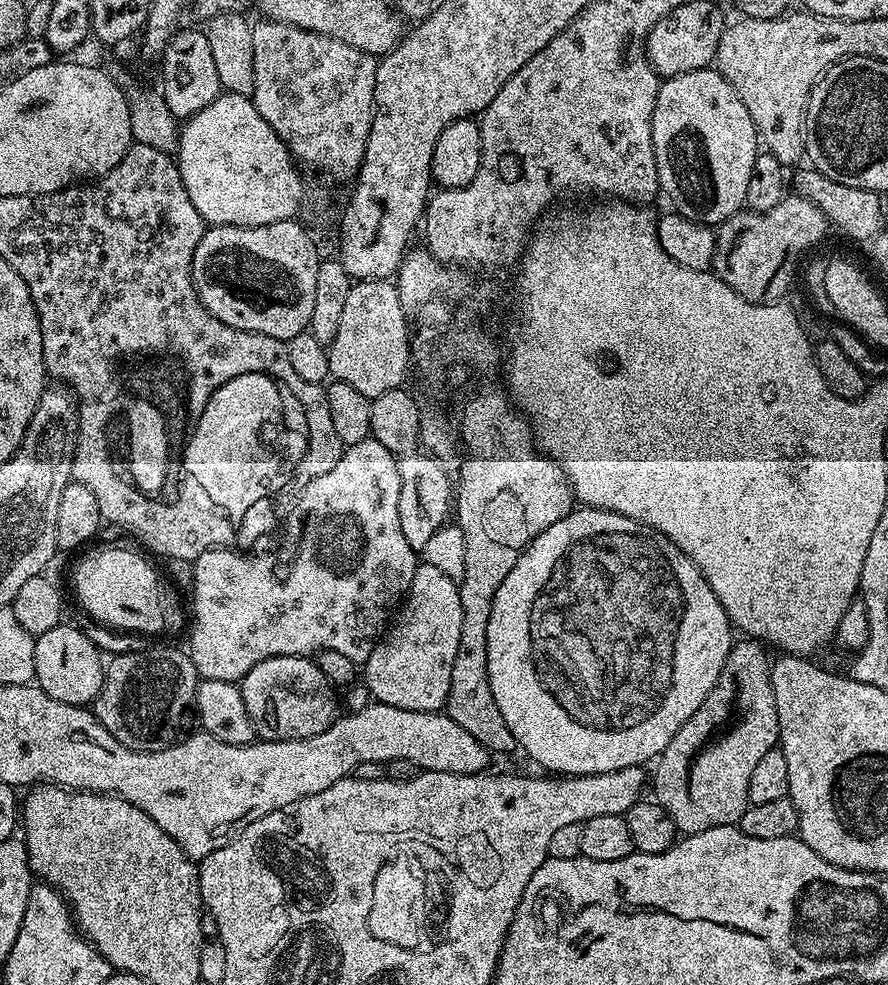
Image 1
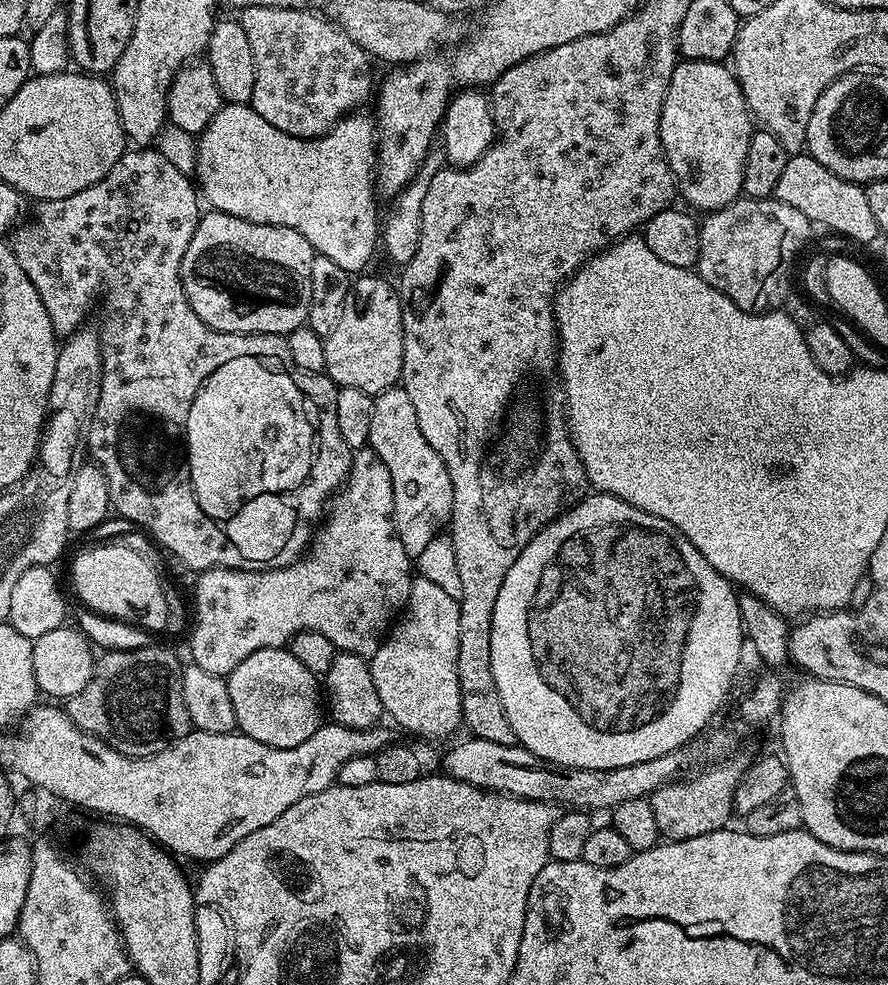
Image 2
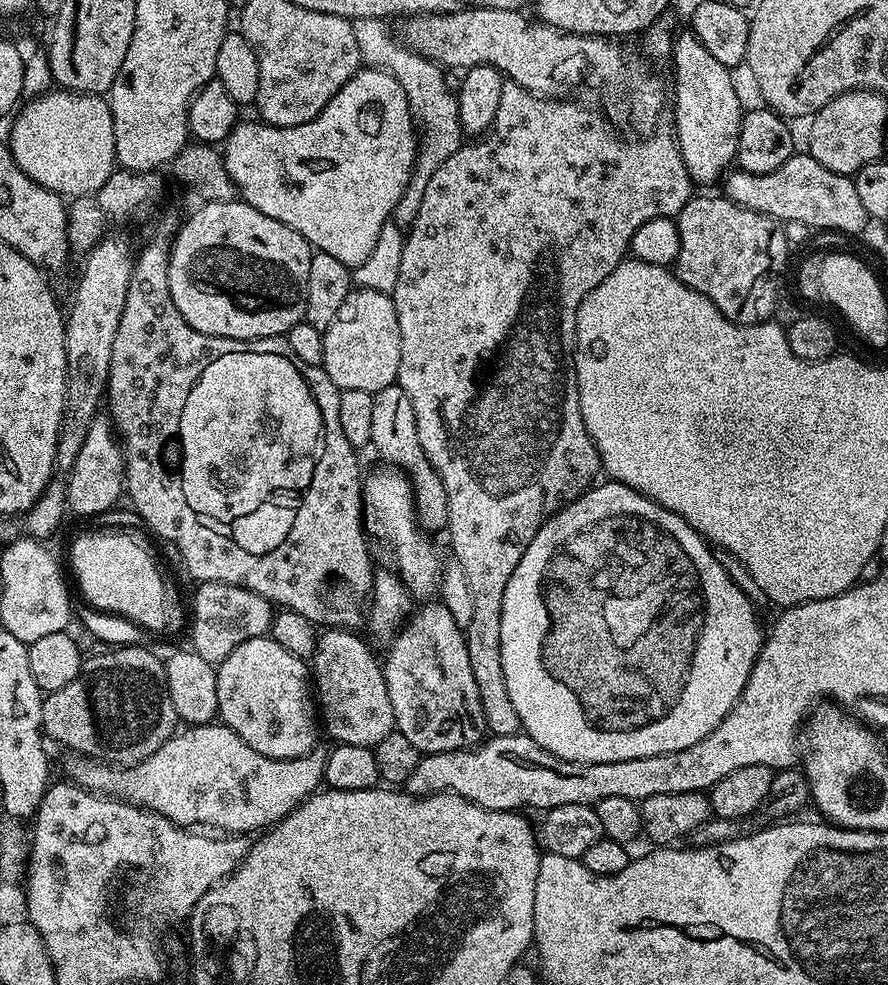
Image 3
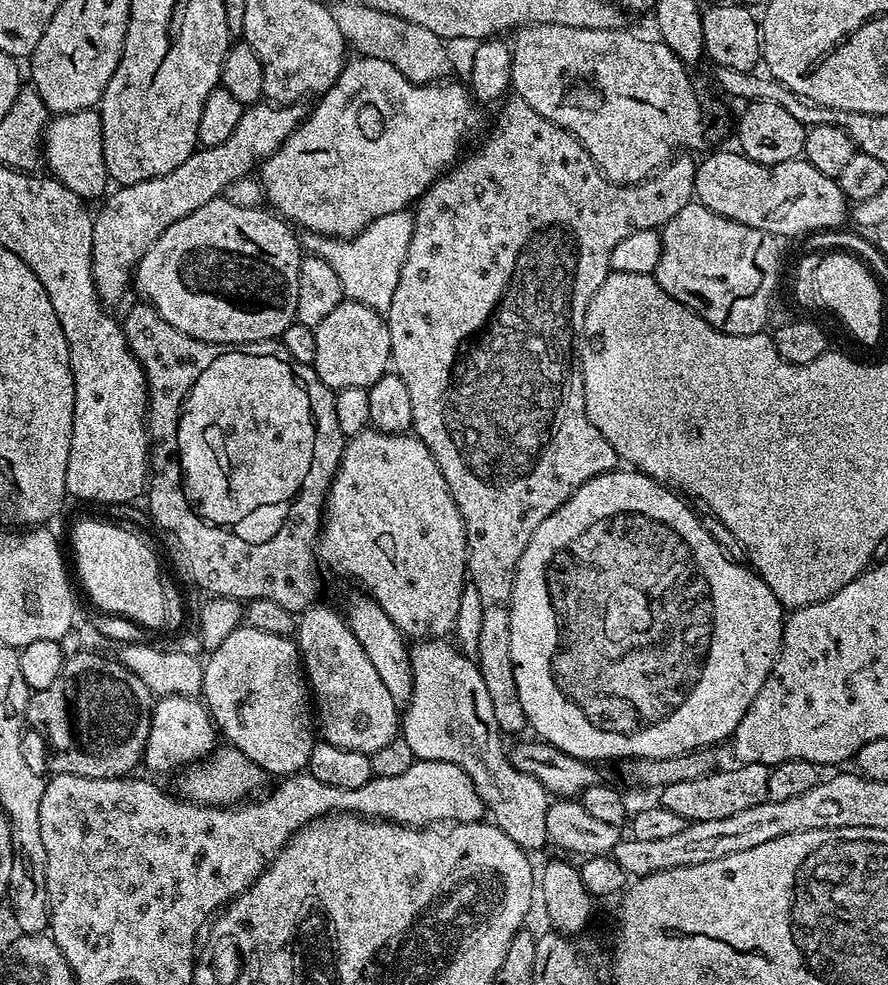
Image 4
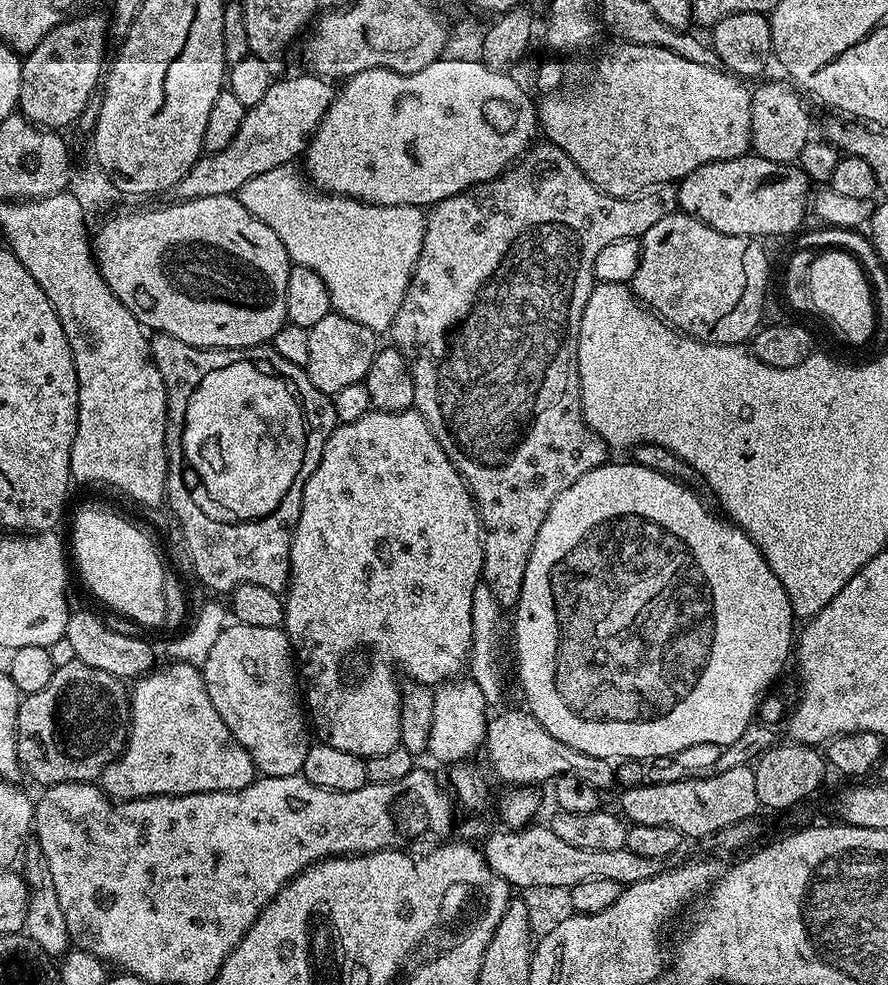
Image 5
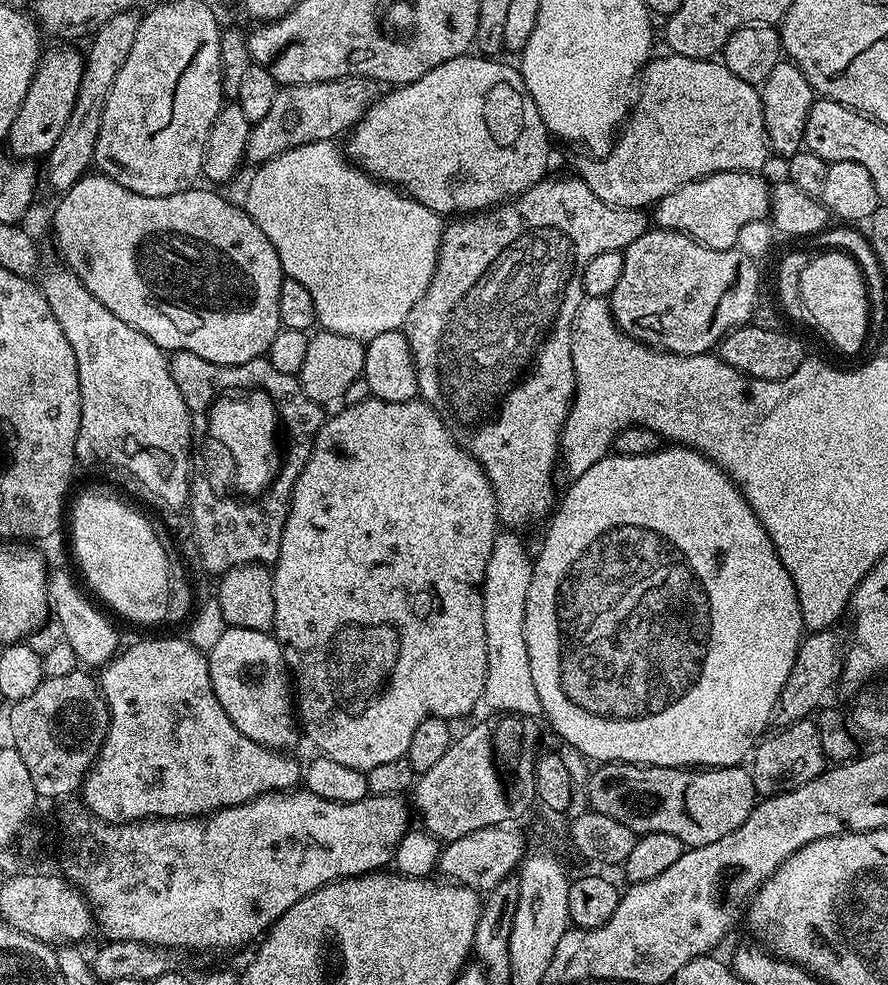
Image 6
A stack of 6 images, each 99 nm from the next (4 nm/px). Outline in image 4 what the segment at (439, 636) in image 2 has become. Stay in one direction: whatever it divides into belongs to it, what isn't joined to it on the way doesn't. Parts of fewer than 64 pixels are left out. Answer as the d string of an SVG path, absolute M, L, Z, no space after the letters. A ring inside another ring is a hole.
M427 639L421 644L413 643L410 648L412 703L408 705L402 716L402 737L413 751L415 759L454 762L454 766L462 766L462 770L466 770L466 774L472 777L491 823L500 828L507 829L508 823L516 815L524 816L527 812L533 812L536 820L542 822L546 818L550 793L542 786L542 782L522 774L508 760L506 744L504 748L505 737L501 733L498 721L494 718L494 705L490 703L490 693L486 690L486 682L482 682L482 674L475 659L464 655L455 643L447 639Z

